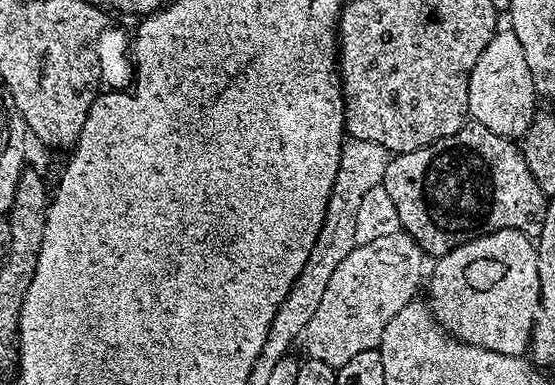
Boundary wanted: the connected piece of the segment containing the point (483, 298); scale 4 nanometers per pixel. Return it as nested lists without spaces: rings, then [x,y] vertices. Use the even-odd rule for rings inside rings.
[[[501,229],[488,235],[477,235],[457,249],[438,256],[435,272],[430,272],[431,299],[429,306],[439,326],[462,343],[489,349],[493,353],[523,355],[530,348],[531,332],[539,313],[539,252],[532,236]]]

